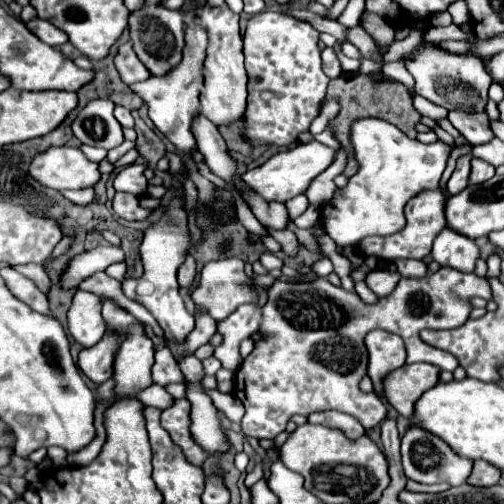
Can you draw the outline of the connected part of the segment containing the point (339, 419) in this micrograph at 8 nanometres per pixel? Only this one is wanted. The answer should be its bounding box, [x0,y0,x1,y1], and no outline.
[308,410,366,439]

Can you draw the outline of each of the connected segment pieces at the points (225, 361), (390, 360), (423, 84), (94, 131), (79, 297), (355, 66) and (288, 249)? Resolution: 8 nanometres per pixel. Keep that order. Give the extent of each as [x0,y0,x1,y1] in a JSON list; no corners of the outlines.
[[214,303,260,372],[366,331,406,399],[406,43,492,111],[72,99,124,149],[68,289,106,347],[333,43,360,73],[266,229,298,255]]

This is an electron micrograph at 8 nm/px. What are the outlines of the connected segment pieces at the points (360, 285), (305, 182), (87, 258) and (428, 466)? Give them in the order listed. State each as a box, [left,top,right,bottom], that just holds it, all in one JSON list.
[[354,281,378,303],[242,141,336,203],[60,247,124,287],[402,425,474,485]]

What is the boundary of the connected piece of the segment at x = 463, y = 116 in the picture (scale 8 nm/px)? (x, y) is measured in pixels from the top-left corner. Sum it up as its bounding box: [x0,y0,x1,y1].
[448,111,494,145]

